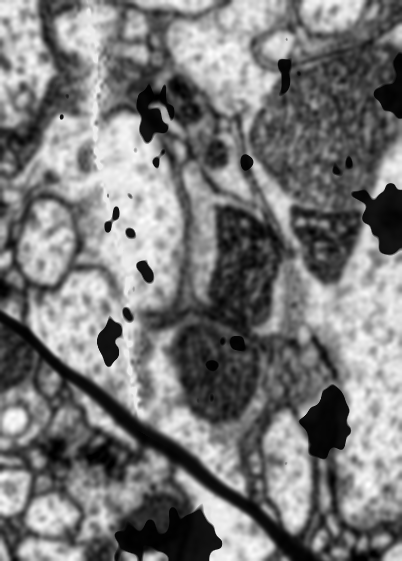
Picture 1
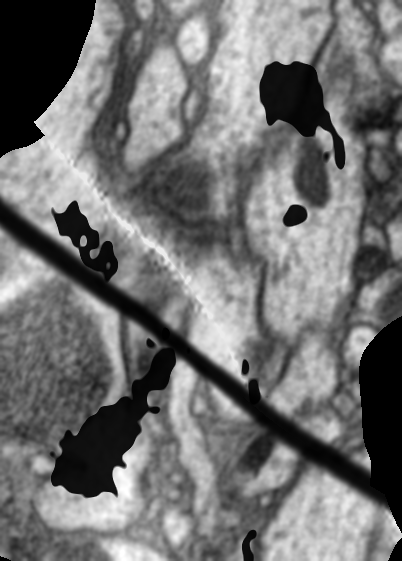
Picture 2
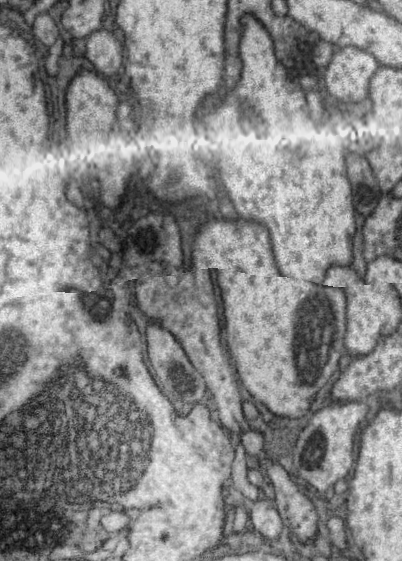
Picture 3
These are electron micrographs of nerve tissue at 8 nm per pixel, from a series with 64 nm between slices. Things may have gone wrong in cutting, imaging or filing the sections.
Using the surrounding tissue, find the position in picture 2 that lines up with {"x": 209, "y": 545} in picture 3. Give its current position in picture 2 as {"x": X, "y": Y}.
{"x": 113, "y": 527}

